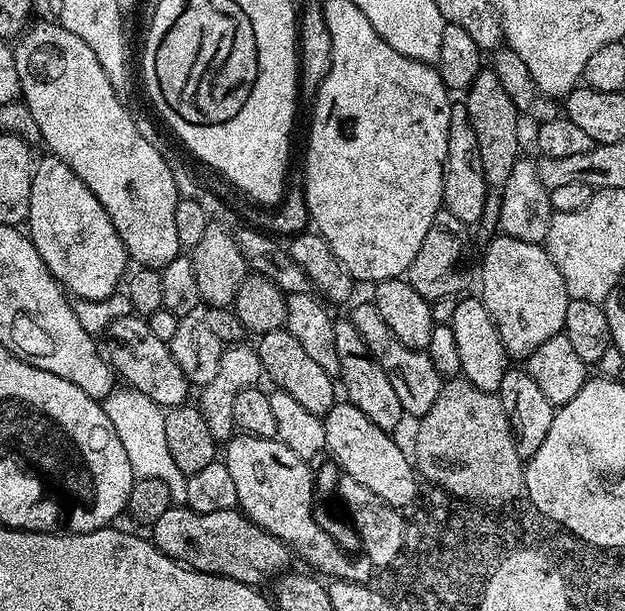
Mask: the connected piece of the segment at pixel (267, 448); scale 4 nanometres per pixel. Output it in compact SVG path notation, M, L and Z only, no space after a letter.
M236 434L223 445L222 462L230 470L230 479L238 490L239 511L262 530L274 534L274 538L288 545L299 559L301 556L313 568L309 568L313 573L321 577L328 576L327 578L332 580L345 580L355 584L368 584L371 581L374 566L370 558L366 558L363 554L356 554L356 557L348 556L347 550L316 521L316 516L312 513L312 472L308 469L309 461L294 454L290 446L286 446L278 439L267 440L257 436Z

